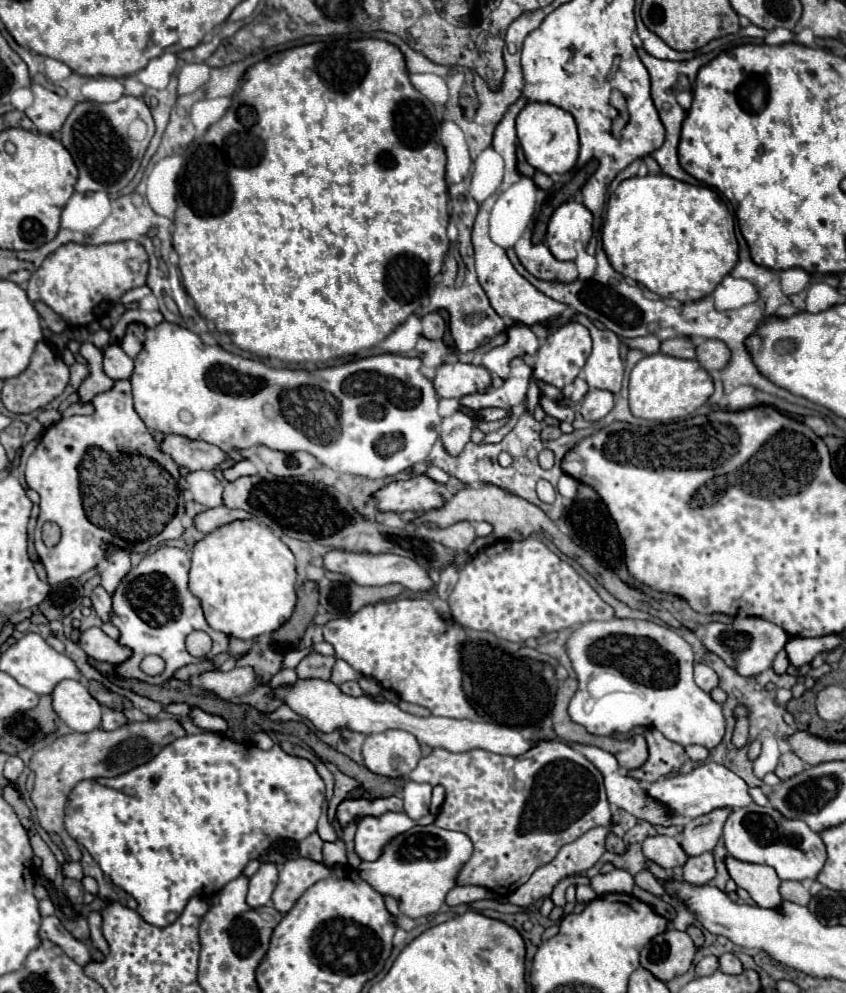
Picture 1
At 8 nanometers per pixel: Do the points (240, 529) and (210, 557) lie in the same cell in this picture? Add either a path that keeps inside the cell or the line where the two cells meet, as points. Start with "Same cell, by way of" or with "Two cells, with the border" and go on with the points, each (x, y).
Same cell, by way of (229, 548)

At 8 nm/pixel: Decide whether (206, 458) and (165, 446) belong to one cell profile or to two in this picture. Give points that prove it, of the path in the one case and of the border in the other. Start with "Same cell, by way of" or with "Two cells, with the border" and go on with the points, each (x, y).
Same cell, by way of (186, 459)

